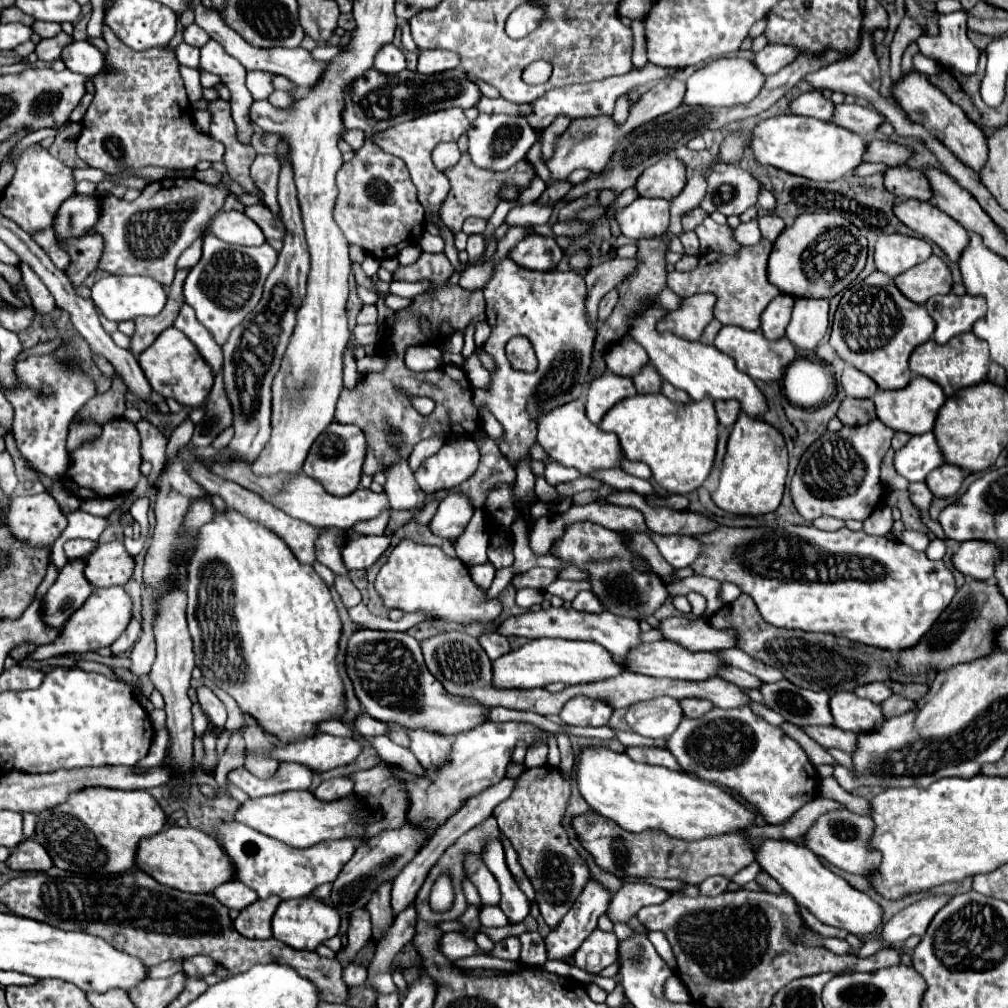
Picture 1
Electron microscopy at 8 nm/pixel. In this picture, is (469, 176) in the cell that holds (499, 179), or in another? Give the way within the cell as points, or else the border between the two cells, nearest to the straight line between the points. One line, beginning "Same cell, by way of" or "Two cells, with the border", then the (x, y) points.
Same cell, by way of (484, 176)

